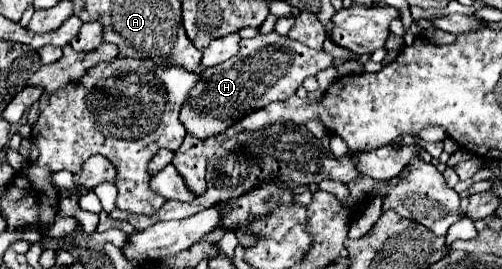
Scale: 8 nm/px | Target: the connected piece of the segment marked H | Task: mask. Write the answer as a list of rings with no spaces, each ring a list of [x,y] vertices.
[[[275,31],[267,35],[255,35],[253,39],[241,39],[239,53],[235,57],[199,73],[201,79],[189,91],[189,97],[179,113],[179,121],[187,133],[197,139],[225,133],[225,129],[241,117],[263,109],[273,101],[283,101],[295,95],[307,77],[331,67],[331,63],[333,57],[323,49],[305,49],[305,45],[299,41],[293,41],[287,35],[279,35]]]

